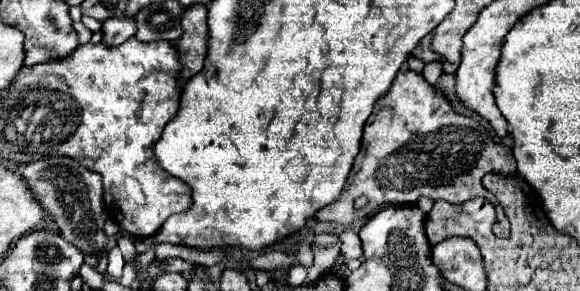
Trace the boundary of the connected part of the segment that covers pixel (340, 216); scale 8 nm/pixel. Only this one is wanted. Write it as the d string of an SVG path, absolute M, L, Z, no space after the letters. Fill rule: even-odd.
M399 72L389 92L377 100L371 118L365 123L360 152L351 172L351 180L343 188L339 200L315 214L319 220L353 224L371 218L381 206L409 206L421 196L451 204L483 196L501 216L501 224L495 224L493 232L499 238L507 238L511 232L509 218L495 200L495 194L483 188L481 180L487 172L515 174L513 150L495 142L473 118L455 112L445 92L429 84L421 72ZM361 194L369 198L369 204L357 210L355 198Z

